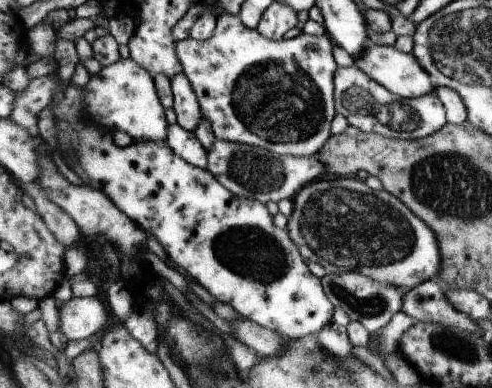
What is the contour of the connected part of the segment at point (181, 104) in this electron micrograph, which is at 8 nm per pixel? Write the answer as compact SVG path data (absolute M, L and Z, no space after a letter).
M184 72L180 73L172 80L172 85L176 123L190 133L196 133L203 115L198 96L194 93L194 87L192 87L188 75Z

